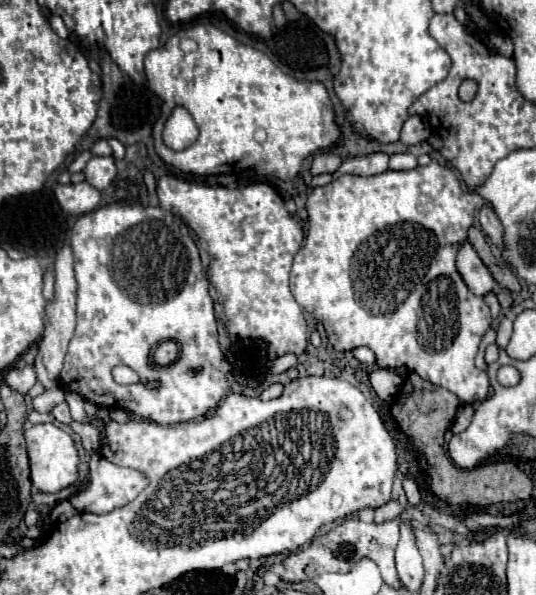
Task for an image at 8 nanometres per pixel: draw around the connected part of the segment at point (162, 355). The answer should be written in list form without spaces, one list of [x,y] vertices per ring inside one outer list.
[[[162,341],[156,345],[154,349],[154,365],[160,365],[160,367],[166,367],[170,363],[176,361],[178,357],[178,343],[176,341]]]

